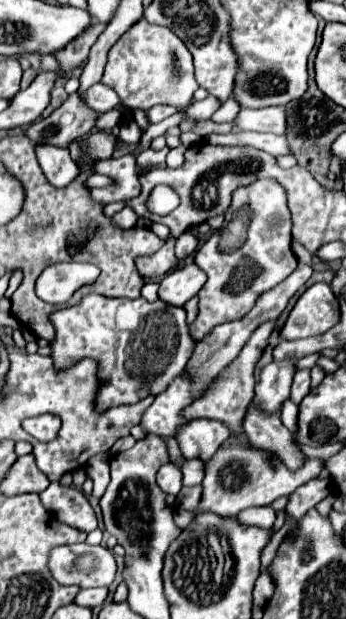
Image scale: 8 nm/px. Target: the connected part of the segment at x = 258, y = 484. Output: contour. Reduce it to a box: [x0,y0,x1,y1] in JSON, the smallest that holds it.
[194,437,322,517]

